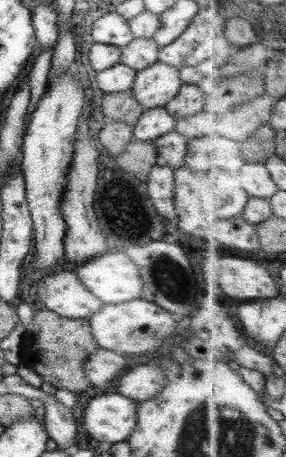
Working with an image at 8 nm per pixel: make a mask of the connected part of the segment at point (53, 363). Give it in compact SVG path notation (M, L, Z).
M42 308L35 312L25 330L20 365L35 372L42 382L49 383L55 389L65 388L70 392L82 392L90 386L84 377L82 366L86 358L98 349L90 334L87 319L62 318Z

